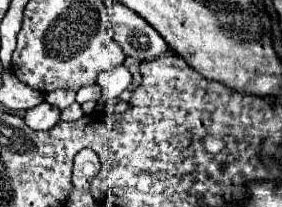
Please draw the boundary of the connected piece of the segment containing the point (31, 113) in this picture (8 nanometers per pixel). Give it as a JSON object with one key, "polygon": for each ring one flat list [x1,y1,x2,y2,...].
{"polygon":[[42,102,30,110,26,110,24,122,32,130,50,130,60,120,60,110,48,102]]}

